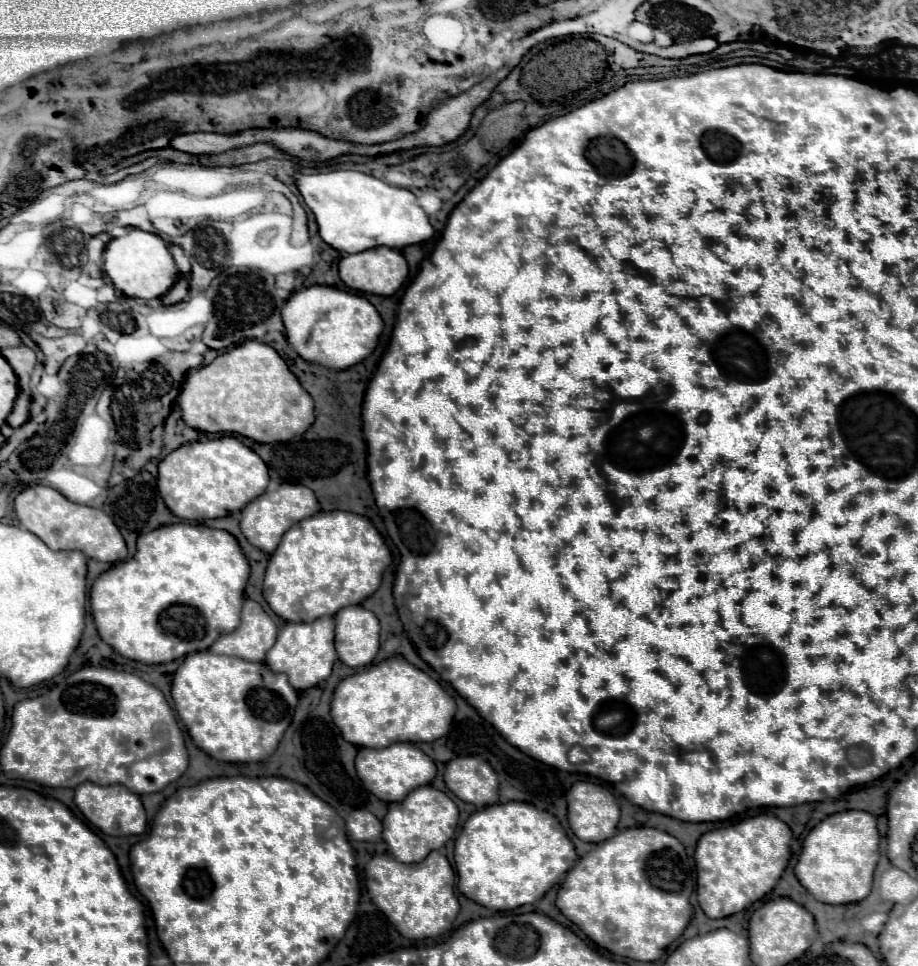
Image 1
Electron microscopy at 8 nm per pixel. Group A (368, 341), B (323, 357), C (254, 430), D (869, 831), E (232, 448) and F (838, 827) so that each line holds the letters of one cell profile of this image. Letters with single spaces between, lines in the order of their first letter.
A B
C
D F
E

